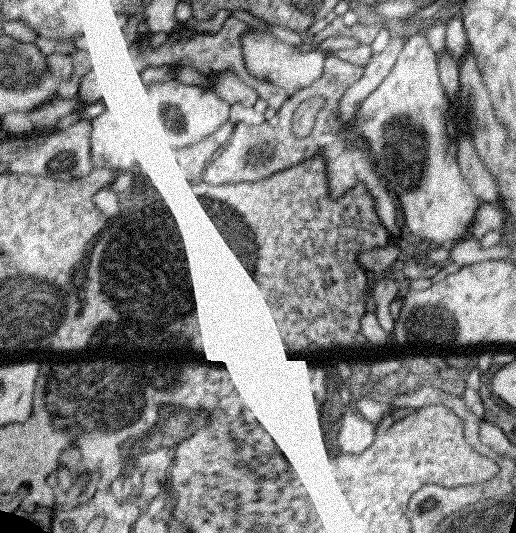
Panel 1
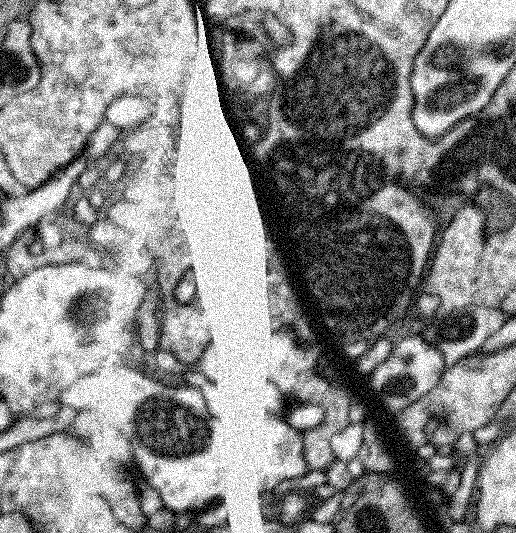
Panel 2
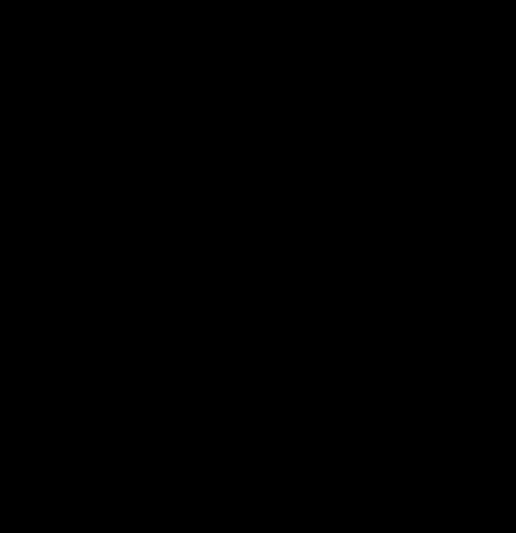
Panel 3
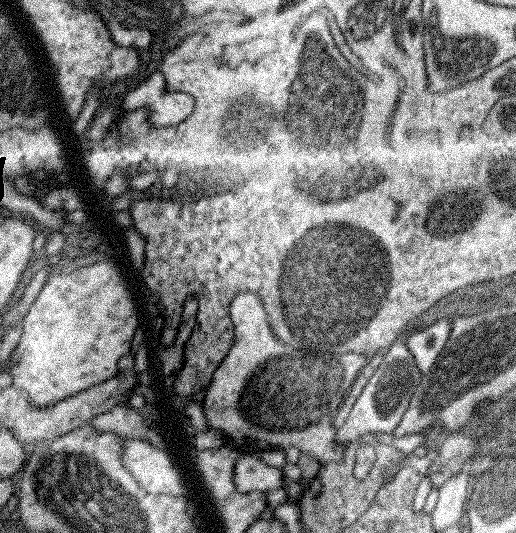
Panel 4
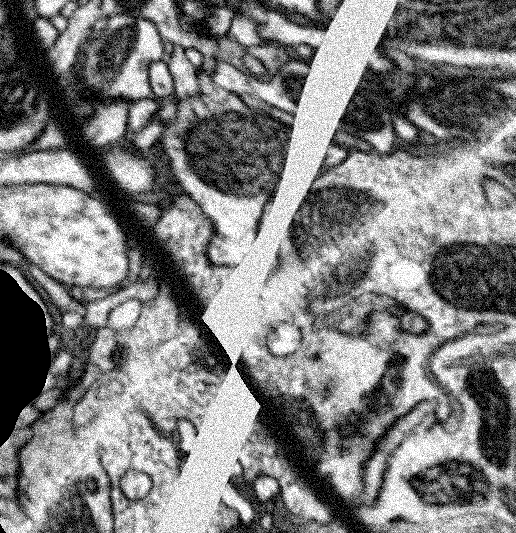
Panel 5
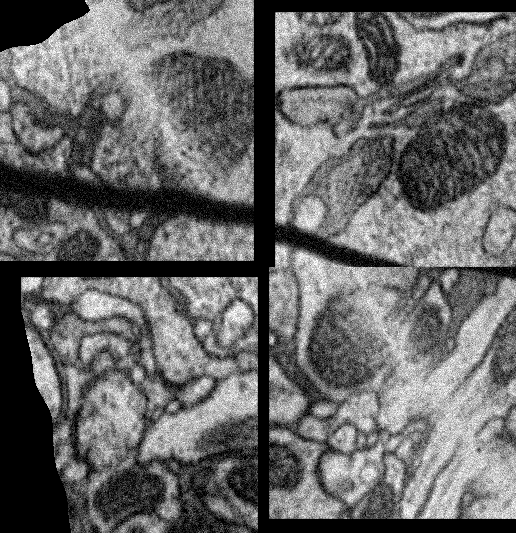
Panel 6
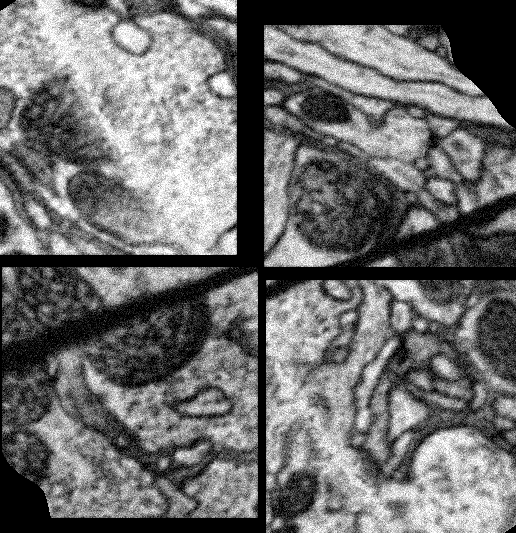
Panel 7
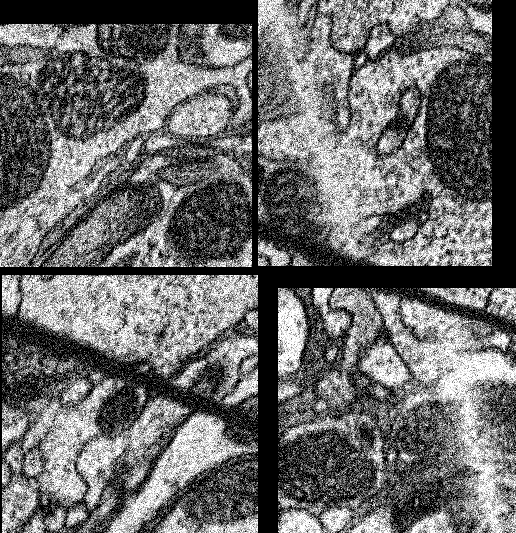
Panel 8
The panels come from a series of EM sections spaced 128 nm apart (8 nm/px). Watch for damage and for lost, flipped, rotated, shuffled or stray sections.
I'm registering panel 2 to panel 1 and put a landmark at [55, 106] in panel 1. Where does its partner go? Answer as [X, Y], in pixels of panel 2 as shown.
[496, 370]

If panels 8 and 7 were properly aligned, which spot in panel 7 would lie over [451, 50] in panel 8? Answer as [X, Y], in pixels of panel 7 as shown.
[94, 377]

